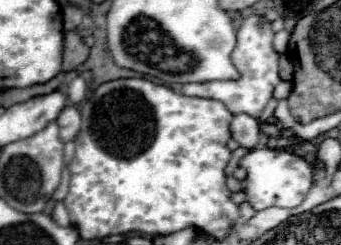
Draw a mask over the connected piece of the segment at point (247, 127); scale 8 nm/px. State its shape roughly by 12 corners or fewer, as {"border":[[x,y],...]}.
{"border":[[235,115],[231,135],[239,147],[253,149],[259,123],[249,115]]}

